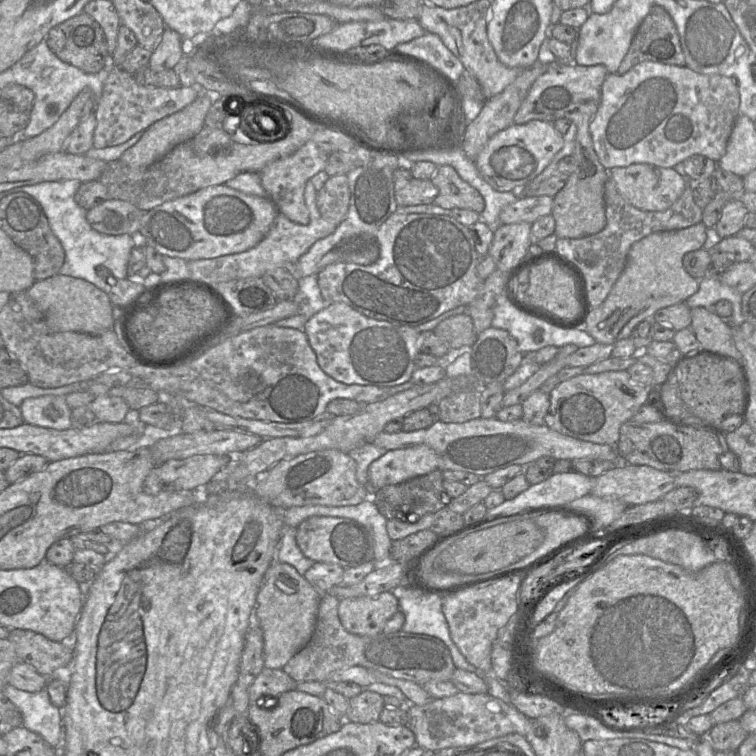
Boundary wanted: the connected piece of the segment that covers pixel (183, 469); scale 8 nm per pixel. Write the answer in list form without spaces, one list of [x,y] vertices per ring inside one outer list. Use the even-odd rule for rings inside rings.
[[[195,455],[185,459],[170,459],[156,465],[143,483],[143,491],[157,495],[162,491],[199,491],[229,462],[226,455]]]

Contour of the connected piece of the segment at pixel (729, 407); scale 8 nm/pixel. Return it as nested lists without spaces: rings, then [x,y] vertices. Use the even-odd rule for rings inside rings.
[[[698,356],[683,361],[661,395],[662,412],[680,422],[695,421],[718,430],[729,430],[737,423],[745,398],[745,374],[733,361]]]

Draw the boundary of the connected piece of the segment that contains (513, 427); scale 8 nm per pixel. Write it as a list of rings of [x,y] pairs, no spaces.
[[[482,417],[464,423],[444,423],[437,420],[428,428],[412,432],[401,430],[389,434],[382,431],[372,444],[387,451],[414,445],[426,445],[438,456],[438,470],[464,471],[481,478],[510,465],[529,466],[544,456],[556,460],[601,459],[619,462],[615,446],[572,438],[550,429],[545,424],[533,425],[522,418],[509,422]]]

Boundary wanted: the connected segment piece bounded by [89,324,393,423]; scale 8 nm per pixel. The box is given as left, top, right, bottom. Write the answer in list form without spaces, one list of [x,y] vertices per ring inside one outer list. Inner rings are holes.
[[[268,324],[229,337],[209,348],[204,354],[174,367],[153,368],[135,364],[129,368],[104,372],[89,381],[109,387],[151,389],[185,399],[185,403],[196,403],[230,416],[281,423],[298,423],[326,414],[328,403],[343,398],[371,404],[382,401],[391,394],[390,387],[374,385],[344,384],[327,375],[318,365],[317,356],[309,344],[303,329],[278,327]]]

